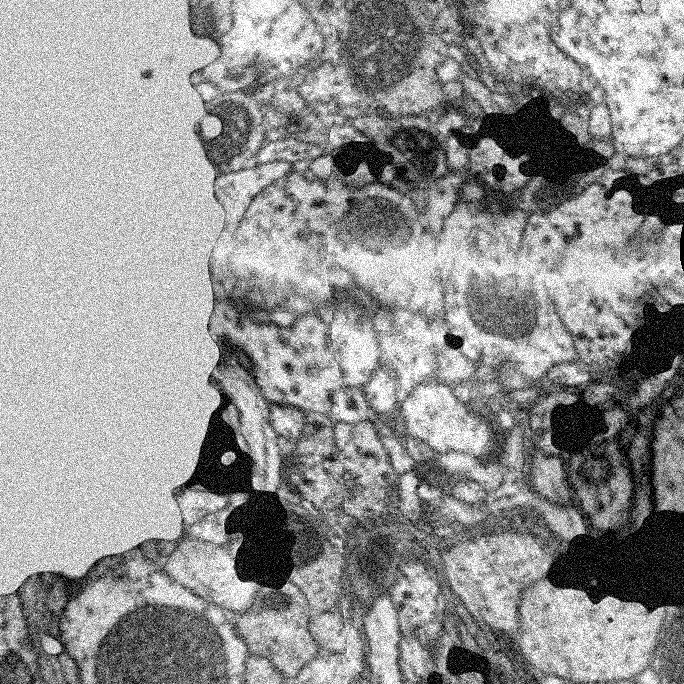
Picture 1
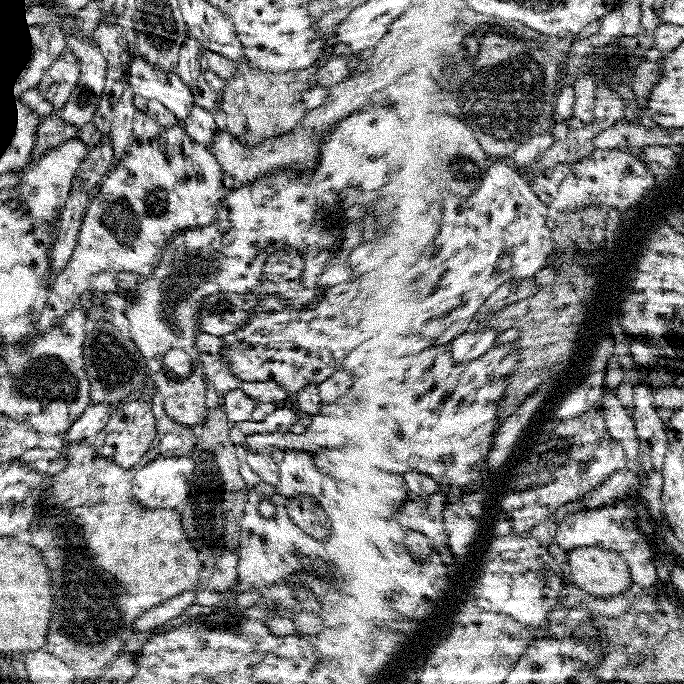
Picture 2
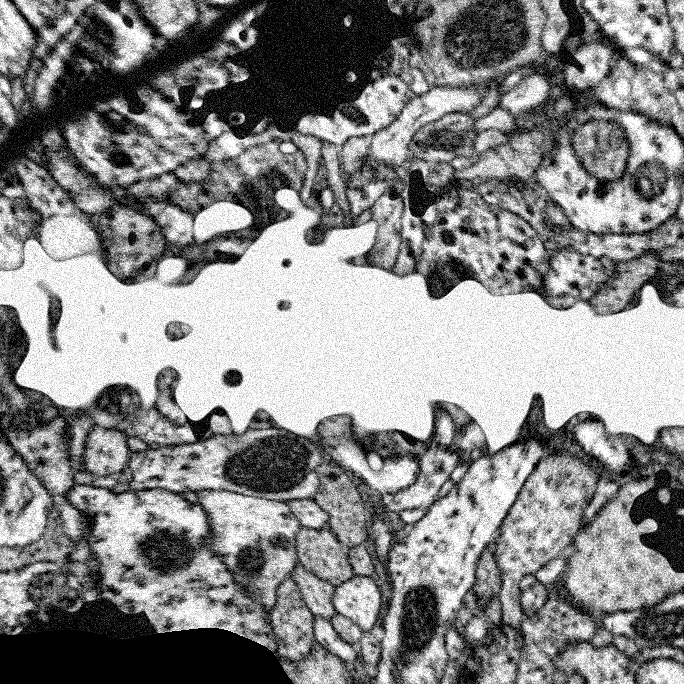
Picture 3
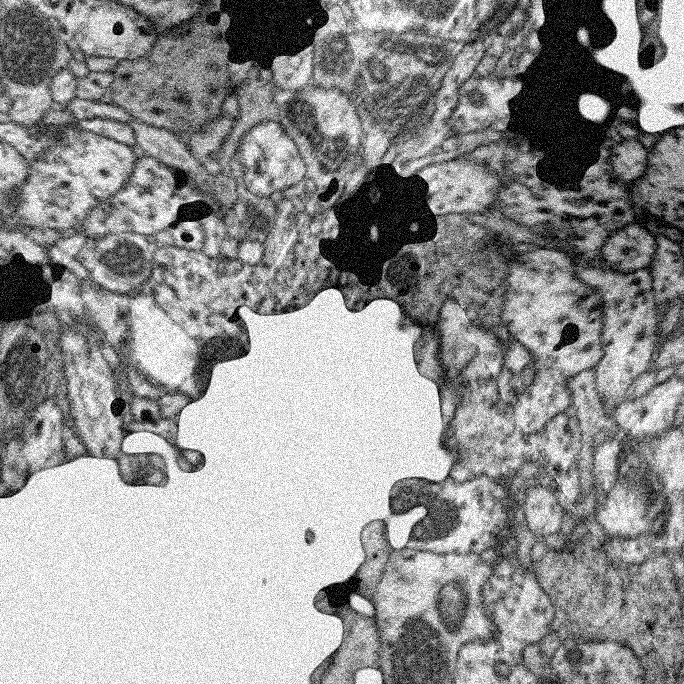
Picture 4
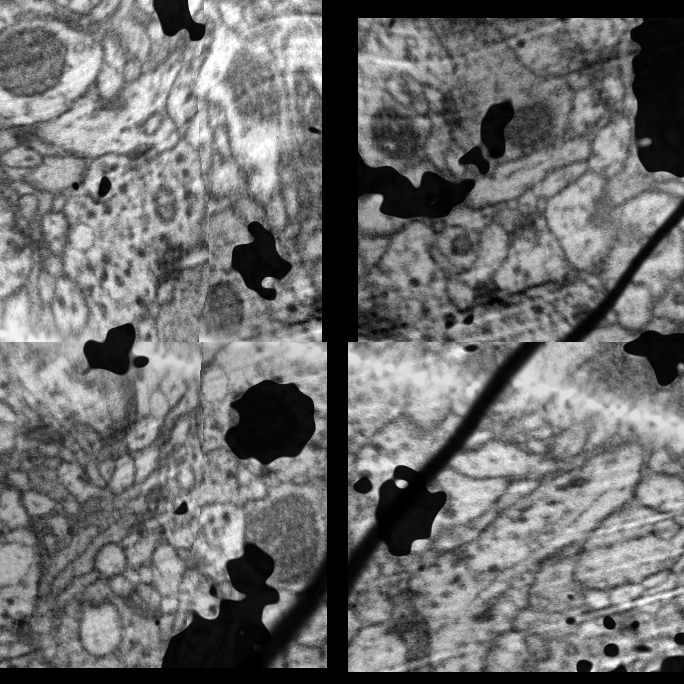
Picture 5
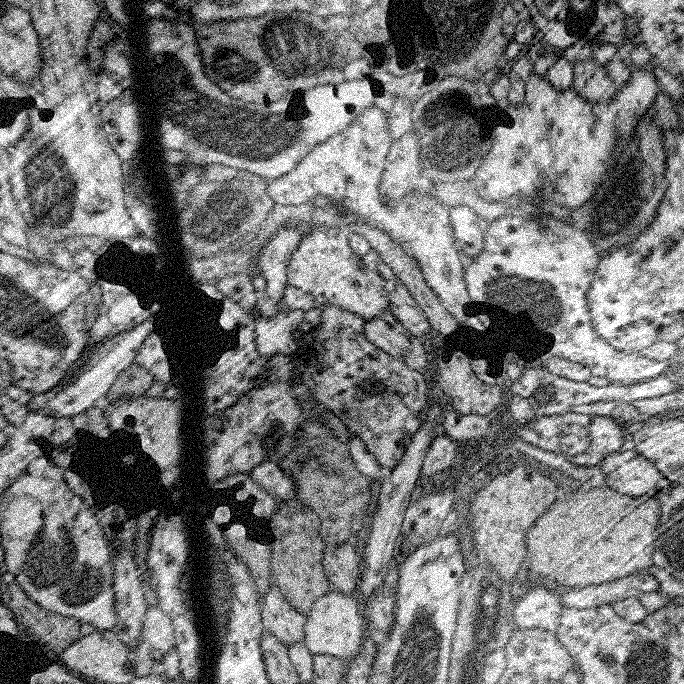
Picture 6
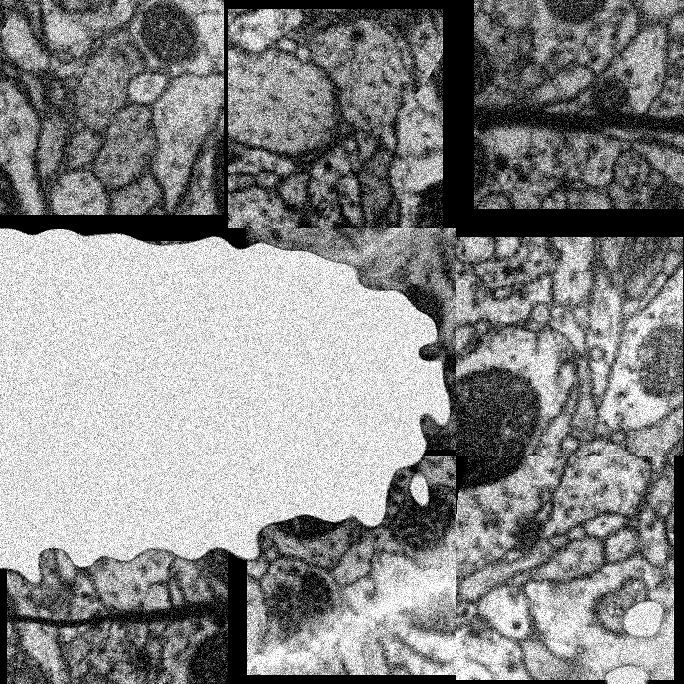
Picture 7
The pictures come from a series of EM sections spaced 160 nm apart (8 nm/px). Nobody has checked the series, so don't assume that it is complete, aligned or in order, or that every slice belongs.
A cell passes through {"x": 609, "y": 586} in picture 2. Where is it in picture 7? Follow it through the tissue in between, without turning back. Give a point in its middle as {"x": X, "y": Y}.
{"x": 572, "y": 278}

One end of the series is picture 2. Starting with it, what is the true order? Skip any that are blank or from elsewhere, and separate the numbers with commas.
2, 4, 5, 3, 7, 6, 1

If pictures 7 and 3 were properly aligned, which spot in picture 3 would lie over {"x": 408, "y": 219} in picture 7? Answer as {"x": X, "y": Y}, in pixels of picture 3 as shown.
{"x": 444, "y": 625}

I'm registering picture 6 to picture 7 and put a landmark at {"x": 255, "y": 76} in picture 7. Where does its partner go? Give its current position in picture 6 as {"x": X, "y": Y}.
{"x": 627, "y": 503}

